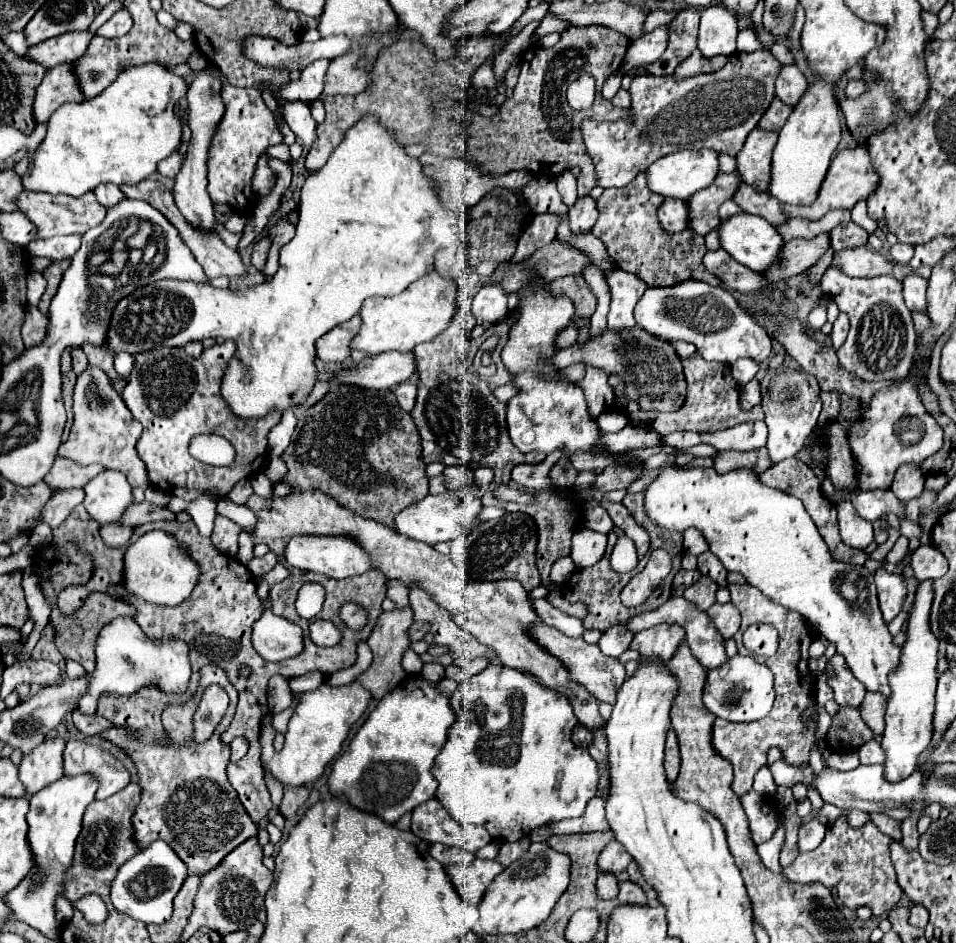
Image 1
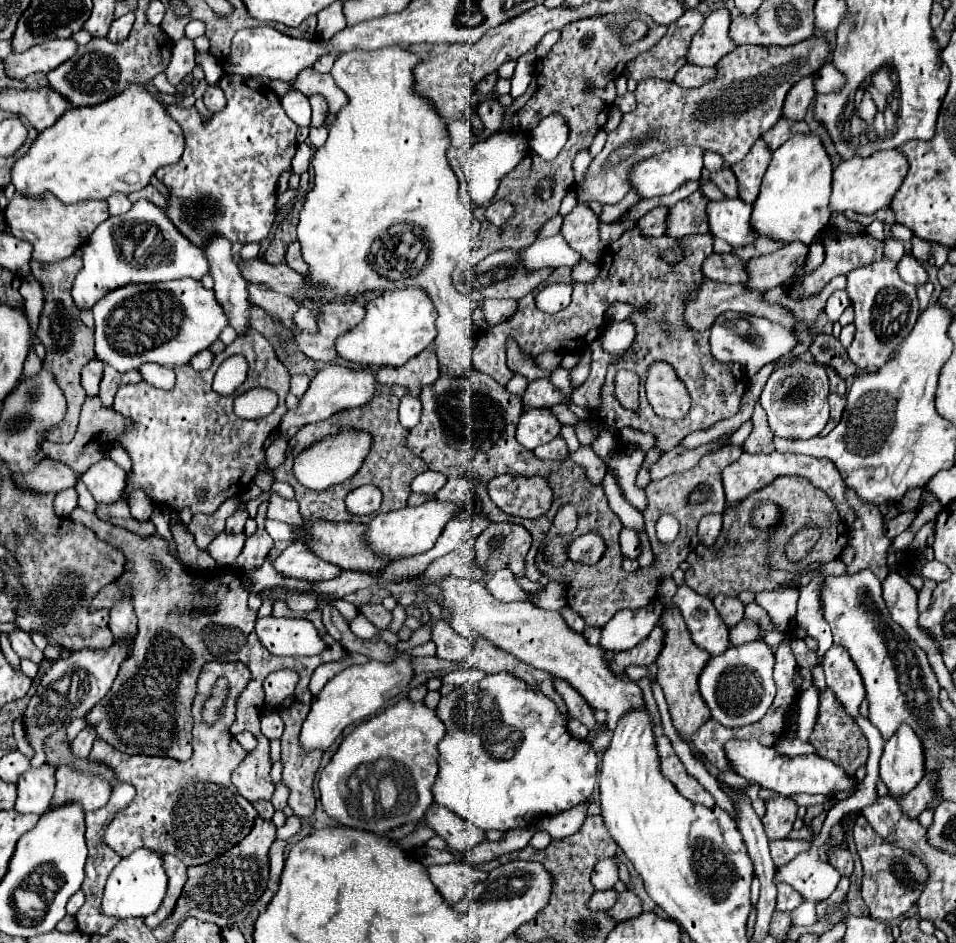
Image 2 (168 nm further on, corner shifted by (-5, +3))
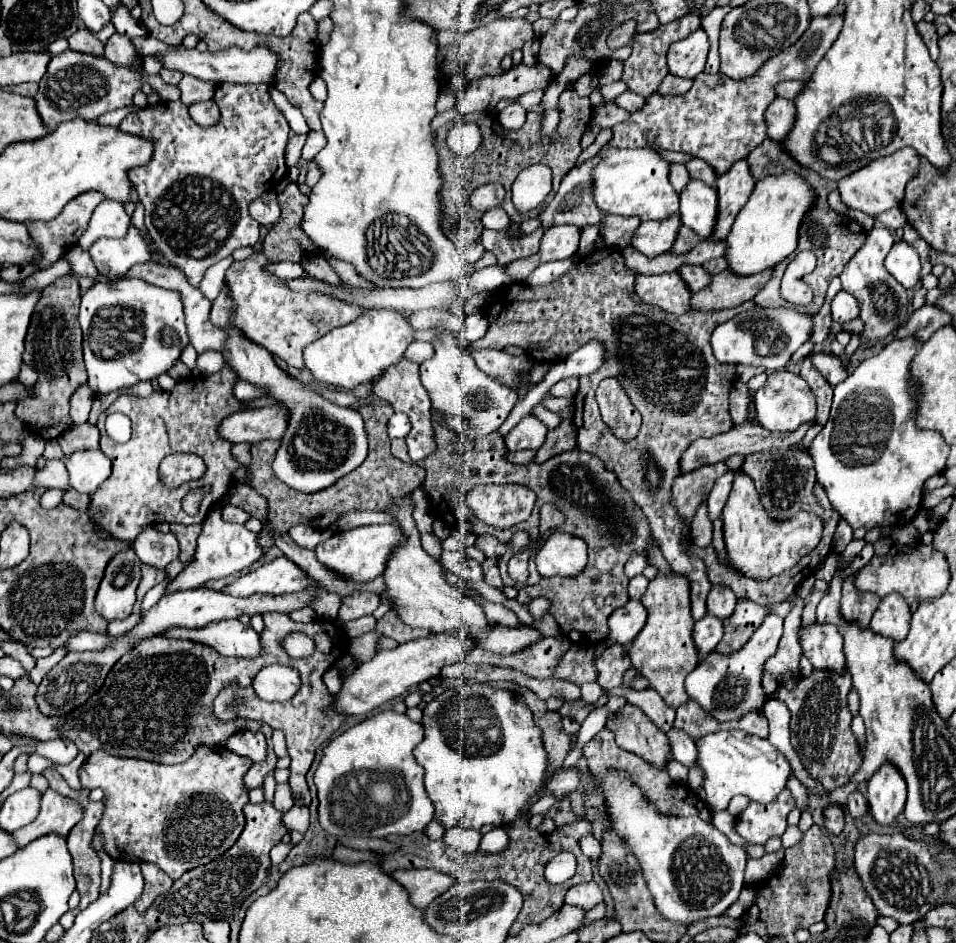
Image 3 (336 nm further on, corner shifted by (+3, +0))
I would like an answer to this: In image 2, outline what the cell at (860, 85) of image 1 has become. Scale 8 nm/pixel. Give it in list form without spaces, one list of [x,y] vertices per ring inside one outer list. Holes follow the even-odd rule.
[[[825,63],[821,67],[821,71],[815,75],[815,91],[817,93],[833,93],[833,91],[839,91],[845,83],[845,77],[831,65],[831,63]]]

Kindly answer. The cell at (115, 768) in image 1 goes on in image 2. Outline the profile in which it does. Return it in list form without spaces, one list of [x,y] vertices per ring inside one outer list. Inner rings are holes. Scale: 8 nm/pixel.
[[[59,767],[55,771],[57,791],[49,809],[63,807],[67,803],[79,803],[85,813],[103,807],[109,801],[111,785],[101,777],[73,771],[71,767]]]

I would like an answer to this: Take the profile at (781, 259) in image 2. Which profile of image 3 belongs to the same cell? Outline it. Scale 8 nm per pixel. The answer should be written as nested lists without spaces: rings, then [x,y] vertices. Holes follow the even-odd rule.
[[[767,268],[751,276],[739,276],[739,274],[733,274],[731,270],[723,270],[713,276],[711,286],[693,294],[691,306],[693,310],[703,310],[703,312],[739,306],[755,298],[755,294],[763,290],[763,286],[771,276],[773,276],[773,268]]]

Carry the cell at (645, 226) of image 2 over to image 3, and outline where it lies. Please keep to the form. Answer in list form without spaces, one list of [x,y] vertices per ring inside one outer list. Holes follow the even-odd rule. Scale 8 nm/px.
[[[603,216],[601,232],[609,246],[623,250],[623,248],[631,246],[631,238],[639,224],[641,224],[641,220],[631,218],[631,216],[625,216],[625,218],[623,216]]]

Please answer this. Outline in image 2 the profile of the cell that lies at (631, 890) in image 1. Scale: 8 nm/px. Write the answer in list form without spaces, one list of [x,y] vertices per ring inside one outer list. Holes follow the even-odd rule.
[[[623,891],[617,899],[617,903],[607,911],[607,915],[615,921],[615,923],[621,923],[621,921],[627,921],[627,919],[633,919],[641,913],[641,901],[635,893],[631,891]]]

